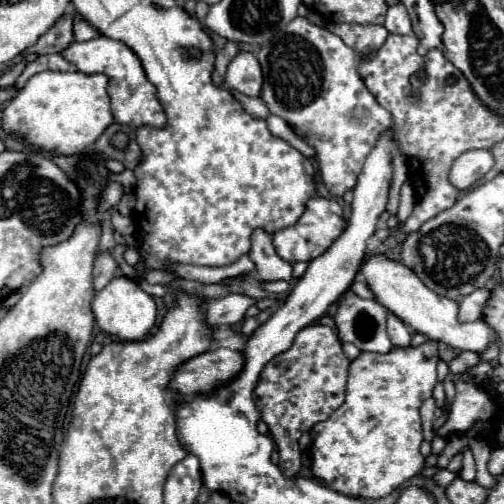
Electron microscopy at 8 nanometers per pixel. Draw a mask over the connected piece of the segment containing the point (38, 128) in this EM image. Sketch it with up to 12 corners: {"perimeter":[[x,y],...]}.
{"perimeter":[[42,71],[2,129],[54,155],[112,125],[108,77]]}

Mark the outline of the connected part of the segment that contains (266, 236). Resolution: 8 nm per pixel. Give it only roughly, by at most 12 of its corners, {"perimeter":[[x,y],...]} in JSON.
{"perimeter":[[254,229],[248,257],[262,281],[292,279],[270,233]]}

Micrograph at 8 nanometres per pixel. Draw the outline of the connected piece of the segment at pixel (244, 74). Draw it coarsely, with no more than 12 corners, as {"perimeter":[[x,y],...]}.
{"perimeter":[[240,51],[230,61],[224,83],[258,97],[262,71],[258,59]]}

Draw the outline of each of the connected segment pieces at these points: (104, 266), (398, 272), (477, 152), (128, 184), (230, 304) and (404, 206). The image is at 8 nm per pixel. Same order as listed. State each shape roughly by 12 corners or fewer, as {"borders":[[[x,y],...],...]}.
{"borders":[[[98,253],[94,263],[94,291],[116,277],[112,253]],[[370,255],[362,267],[376,299],[406,325],[456,351],[484,353],[496,331],[458,321],[406,265]],[[470,149],[454,161],[450,181],[464,191],[494,165],[488,149]],[[134,171],[120,175],[110,173],[110,181],[120,181],[124,191],[132,191],[136,185]],[[230,293],[206,305],[212,327],[234,325],[256,301]],[[406,181],[400,189],[398,223],[406,221],[414,207],[414,189]]]}

